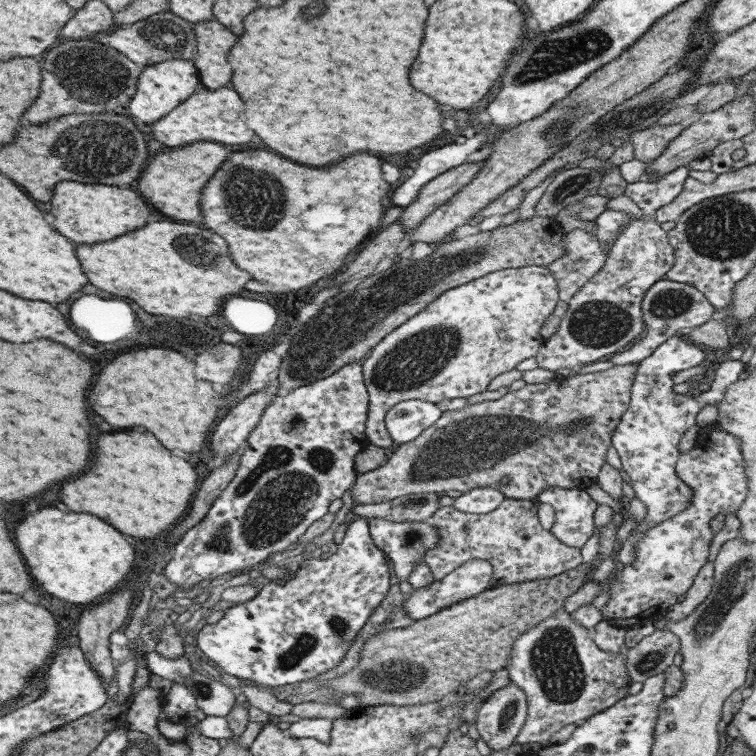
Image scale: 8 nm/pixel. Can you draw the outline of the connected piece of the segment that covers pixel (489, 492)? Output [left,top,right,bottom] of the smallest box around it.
[453,486,505,514]

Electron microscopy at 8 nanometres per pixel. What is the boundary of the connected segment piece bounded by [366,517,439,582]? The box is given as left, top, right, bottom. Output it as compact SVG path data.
M369 517L366 518L369 524L369 533L371 534L374 544L385 552L394 564L395 575L401 582L407 580L412 572L414 562L423 560L423 556L428 549L435 547L439 541L439 532L437 528L428 524L427 521L410 522L409 520L394 521L384 520L383 518Z

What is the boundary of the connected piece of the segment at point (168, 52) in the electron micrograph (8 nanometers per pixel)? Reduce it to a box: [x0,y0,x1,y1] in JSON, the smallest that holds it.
[107,10,196,67]

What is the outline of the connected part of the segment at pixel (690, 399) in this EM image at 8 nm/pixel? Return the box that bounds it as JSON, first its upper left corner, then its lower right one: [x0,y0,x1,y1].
[612,334,745,563]

